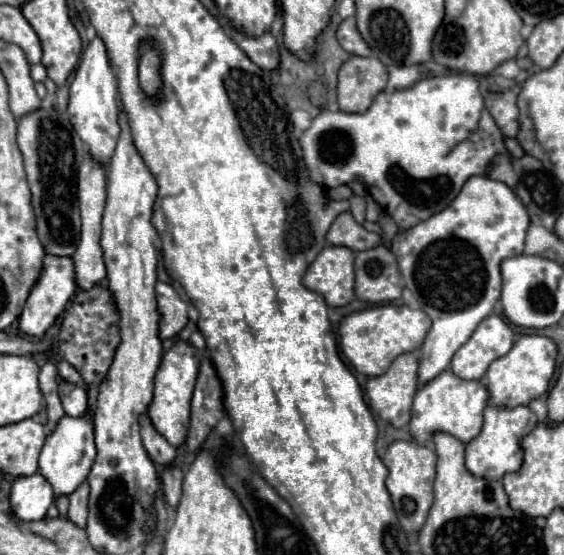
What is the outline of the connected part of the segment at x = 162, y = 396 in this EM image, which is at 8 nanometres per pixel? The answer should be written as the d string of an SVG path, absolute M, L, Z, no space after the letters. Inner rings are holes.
M177 342L169 352L165 352L161 366L155 374L155 390L153 390L153 402L147 410L151 424L159 434L175 448L185 444L187 430L189 430L189 412L191 412L191 394L195 390L195 380L199 372L199 350L193 348L187 342Z

